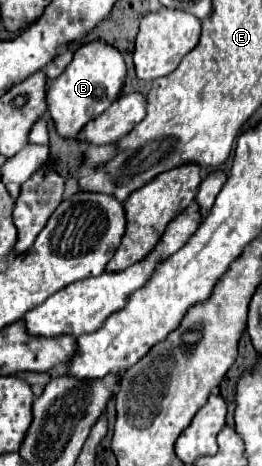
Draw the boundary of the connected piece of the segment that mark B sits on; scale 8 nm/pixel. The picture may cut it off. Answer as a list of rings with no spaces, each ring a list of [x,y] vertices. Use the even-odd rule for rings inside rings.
[[[101,40],[83,44],[75,52],[67,70],[59,78],[51,80],[47,88],[47,110],[55,122],[57,134],[79,142],[79,132],[85,128],[85,124],[101,116],[119,98],[125,74],[125,60],[117,48]]]

